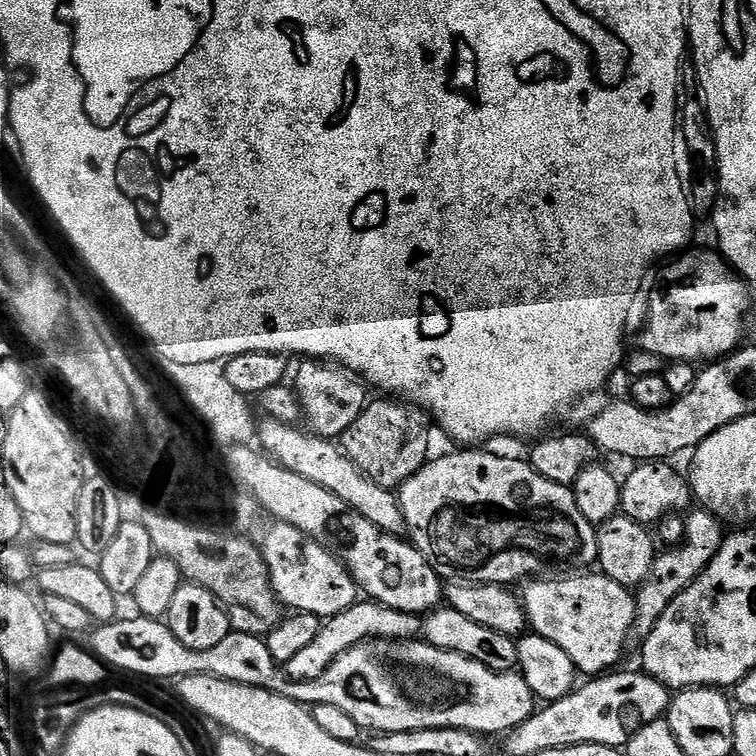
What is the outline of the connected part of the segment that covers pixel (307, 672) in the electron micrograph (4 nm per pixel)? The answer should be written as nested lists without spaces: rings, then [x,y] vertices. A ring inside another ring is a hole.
[[[357,602],[342,614],[329,616],[321,623],[320,633],[308,646],[303,647],[286,665],[289,680],[306,682],[318,678],[346,650],[364,640],[410,640],[419,637],[422,620],[415,612],[399,612],[375,602]]]

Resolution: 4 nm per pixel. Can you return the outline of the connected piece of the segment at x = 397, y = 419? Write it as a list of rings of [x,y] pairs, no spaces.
[[[373,399],[368,407],[362,410],[362,414],[358,418],[354,418],[354,426],[350,426],[350,430],[346,430],[339,436],[338,444],[348,455],[350,462],[354,462],[354,466],[358,466],[358,470],[362,470],[362,474],[366,474],[366,478],[373,480],[379,488],[396,490],[414,474],[418,474],[418,470],[422,470],[430,459],[430,453],[428,453],[430,417],[423,408],[417,408],[407,402],[401,402],[399,399],[380,399],[384,400]]]

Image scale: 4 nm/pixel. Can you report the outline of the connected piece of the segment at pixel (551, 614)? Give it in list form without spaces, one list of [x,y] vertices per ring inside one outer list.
[[[568,574],[565,580],[552,578],[532,578],[523,585],[522,601],[524,612],[528,616],[528,628],[533,633],[566,650],[570,662],[574,662],[577,673],[608,674],[617,667],[624,656],[624,643],[629,643],[632,635],[632,623],[636,620],[636,597],[627,588],[614,582],[609,576],[595,574]]]

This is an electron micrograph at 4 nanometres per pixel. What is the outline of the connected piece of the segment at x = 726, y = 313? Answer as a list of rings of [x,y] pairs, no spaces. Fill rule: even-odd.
[[[698,250],[698,260],[690,258],[690,262],[692,266],[696,264],[696,276],[686,272],[686,262],[673,259],[666,263],[663,280],[672,290],[662,290],[655,300],[646,300],[648,321],[644,324],[639,347],[643,351],[658,354],[665,362],[723,360],[741,347],[744,315],[748,312],[749,285],[730,271],[728,261],[719,251]]]

